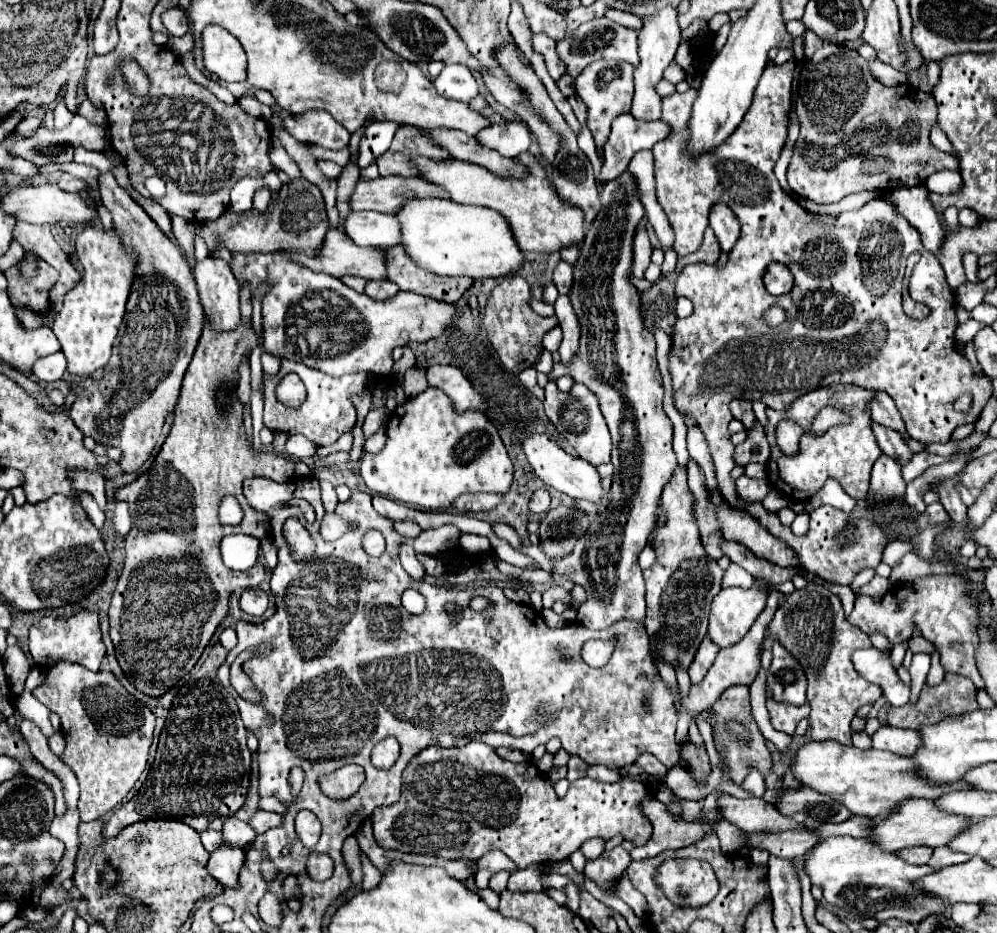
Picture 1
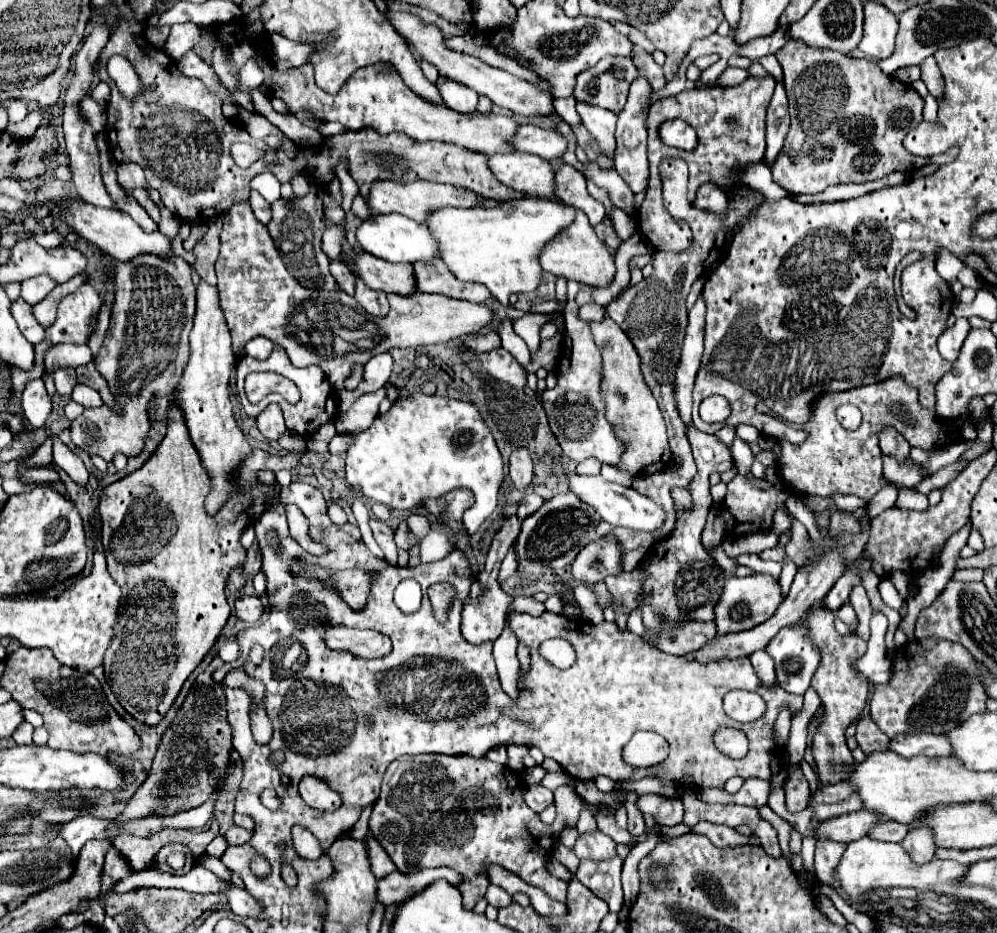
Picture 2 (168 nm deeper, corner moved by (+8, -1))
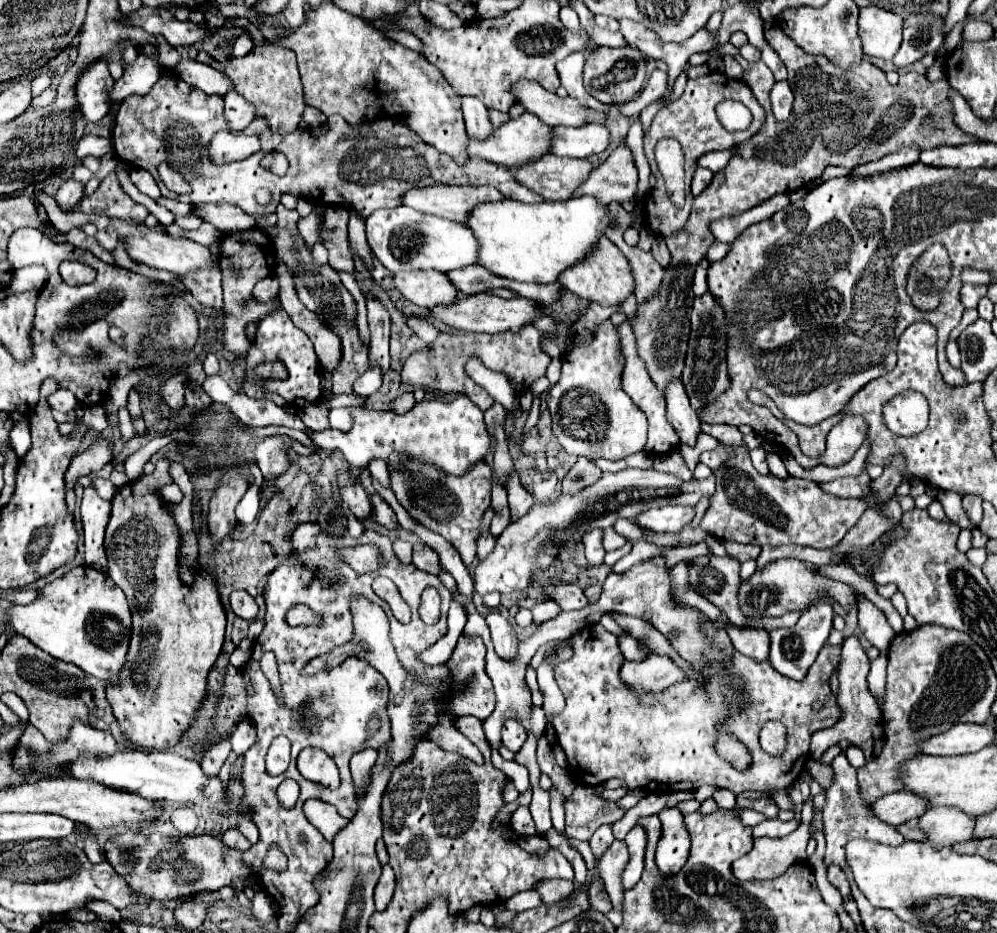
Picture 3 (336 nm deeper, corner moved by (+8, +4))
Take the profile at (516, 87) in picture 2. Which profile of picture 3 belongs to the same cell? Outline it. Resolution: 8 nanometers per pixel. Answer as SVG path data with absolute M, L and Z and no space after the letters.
M520 81L516 85L516 97L520 97L518 103L550 127L582 127L590 123L590 113L582 103L572 97L560 99L556 93L540 89L536 81Z

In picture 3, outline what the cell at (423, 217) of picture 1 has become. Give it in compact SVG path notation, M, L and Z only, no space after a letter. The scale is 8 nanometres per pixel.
M572 197L568 201L544 201L544 203L522 203L514 199L504 199L496 203L478 205L468 219L468 229L480 237L480 265L488 271L524 283L552 283L568 267L588 259L592 249L598 245L606 229L614 225L614 217L608 205L598 203L594 197Z

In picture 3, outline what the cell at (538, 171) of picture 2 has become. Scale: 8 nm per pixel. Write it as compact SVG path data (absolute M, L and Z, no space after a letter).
M548 153L534 163L512 169L512 173L522 185L530 187L546 201L562 201L570 199L594 169L596 165L590 159L572 159Z

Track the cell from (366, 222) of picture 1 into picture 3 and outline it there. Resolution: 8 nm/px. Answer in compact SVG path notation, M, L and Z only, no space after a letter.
M404 205L394 209L378 209L372 213L366 219L366 237L374 255L392 273L414 269L436 269L448 273L452 269L478 263L480 241L466 225L434 215L424 215Z

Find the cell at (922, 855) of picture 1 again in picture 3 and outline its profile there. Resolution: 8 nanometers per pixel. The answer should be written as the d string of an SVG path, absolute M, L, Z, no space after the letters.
M932 807L932 809L928 809L928 813L924 813L924 817L920 817L920 827L928 835L928 841L932 845L940 847L940 845L954 845L954 843L972 839L976 821L956 807Z

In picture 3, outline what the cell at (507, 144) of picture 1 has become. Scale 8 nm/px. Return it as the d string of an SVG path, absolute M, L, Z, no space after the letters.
M588 123L584 129L552 129L552 153L564 157L602 155L610 145L610 133L600 123Z

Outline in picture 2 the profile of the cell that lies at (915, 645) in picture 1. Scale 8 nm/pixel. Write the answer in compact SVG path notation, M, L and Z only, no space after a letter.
M882 580L880 586L878 586L878 590L880 590L880 596L882 596L884 604L888 604L890 608L900 610L900 608L904 606L904 598L902 598L900 592L890 584L890 580Z

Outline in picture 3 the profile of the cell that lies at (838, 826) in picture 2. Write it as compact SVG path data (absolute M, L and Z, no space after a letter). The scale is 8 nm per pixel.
M896 791L896 793L890 793L888 797L880 797L880 801L876 801L872 807L876 815L888 825L902 825L910 819L922 817L926 809L930 809L930 803L928 799L916 793Z

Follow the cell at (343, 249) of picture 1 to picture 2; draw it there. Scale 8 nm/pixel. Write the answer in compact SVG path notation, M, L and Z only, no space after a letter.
M354 252L350 260L346 260L342 254L340 260L372 290L394 294L412 294L412 290L416 290L410 264L394 264L368 252Z

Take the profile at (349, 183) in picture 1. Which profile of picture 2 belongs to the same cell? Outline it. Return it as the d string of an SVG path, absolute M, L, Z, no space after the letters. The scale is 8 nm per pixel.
M334 224L334 226L328 226L324 230L324 236L322 236L322 246L324 246L324 252L334 260L340 256L340 248L344 244L344 238L346 238L346 230L344 226L340 224Z

